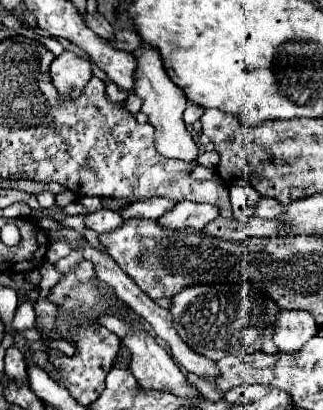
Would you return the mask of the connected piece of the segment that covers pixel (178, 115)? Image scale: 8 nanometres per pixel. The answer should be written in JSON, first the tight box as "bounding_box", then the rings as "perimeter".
{"bounding_box":[134,45,198,161],"perimeter":[[[142,45],[140,49],[134,51],[134,57],[138,61],[138,71],[136,71],[136,95],[144,99],[144,105],[142,105],[142,113],[146,113],[148,117],[148,123],[154,127],[154,143],[156,143],[156,149],[162,157],[174,157],[174,159],[182,159],[182,161],[196,161],[198,157],[198,145],[194,143],[192,135],[188,133],[184,121],[182,121],[182,113],[188,105],[188,99],[186,95],[170,81],[170,77],[166,75],[164,67],[162,67],[162,61],[160,61],[160,55]]]}

